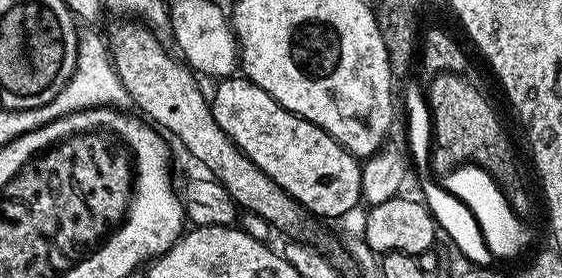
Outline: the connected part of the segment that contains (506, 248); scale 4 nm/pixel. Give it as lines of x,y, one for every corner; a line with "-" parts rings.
468,164
444,175
441,184
473,212
492,257
513,258
526,248
531,236
524,222
517,216
518,211
511,205
506,191
501,186
499,188
496,182
496,177
487,170

